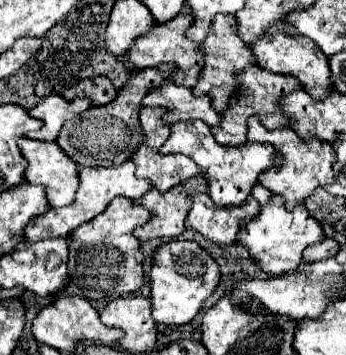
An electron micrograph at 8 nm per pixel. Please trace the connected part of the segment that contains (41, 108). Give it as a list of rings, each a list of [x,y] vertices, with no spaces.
[[[59,95],[45,97],[41,103],[37,103],[33,109],[27,111],[31,117],[43,121],[43,127],[39,131],[29,133],[29,137],[39,139],[39,141],[55,141],[61,125],[67,119],[71,119],[73,115],[77,115],[79,111],[83,111],[85,107],[89,107],[89,101],[85,101],[85,99],[67,101]]]

